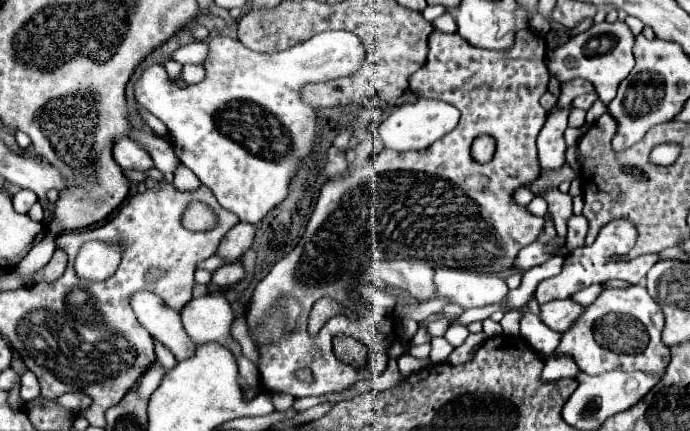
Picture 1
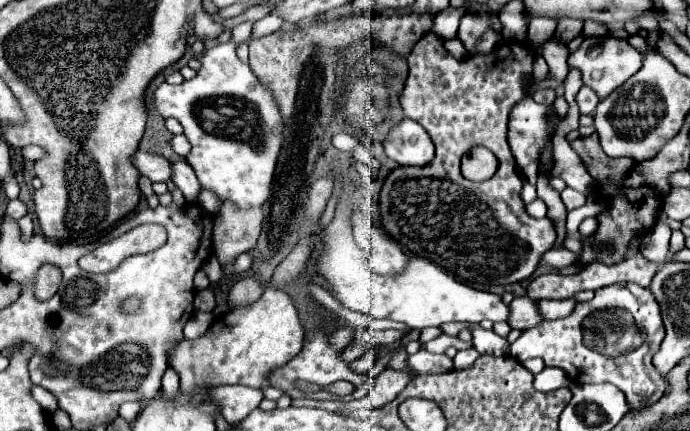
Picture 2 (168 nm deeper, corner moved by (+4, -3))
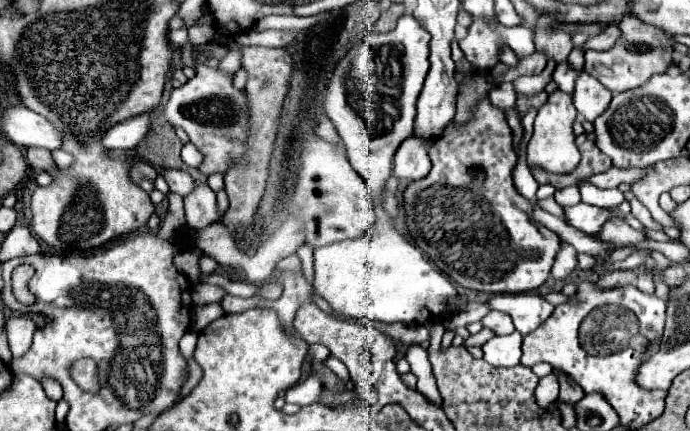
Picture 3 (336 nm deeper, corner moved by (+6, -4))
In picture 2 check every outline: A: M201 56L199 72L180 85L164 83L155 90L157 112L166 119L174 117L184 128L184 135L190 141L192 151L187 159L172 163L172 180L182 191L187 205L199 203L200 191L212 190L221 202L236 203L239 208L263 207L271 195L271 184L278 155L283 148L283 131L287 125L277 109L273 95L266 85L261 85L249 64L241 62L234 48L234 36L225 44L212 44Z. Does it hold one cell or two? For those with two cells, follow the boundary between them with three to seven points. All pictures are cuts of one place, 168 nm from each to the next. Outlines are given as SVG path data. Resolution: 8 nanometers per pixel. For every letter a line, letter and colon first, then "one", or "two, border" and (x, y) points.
A: two, border (186, 160), (195, 174), (203, 188)

